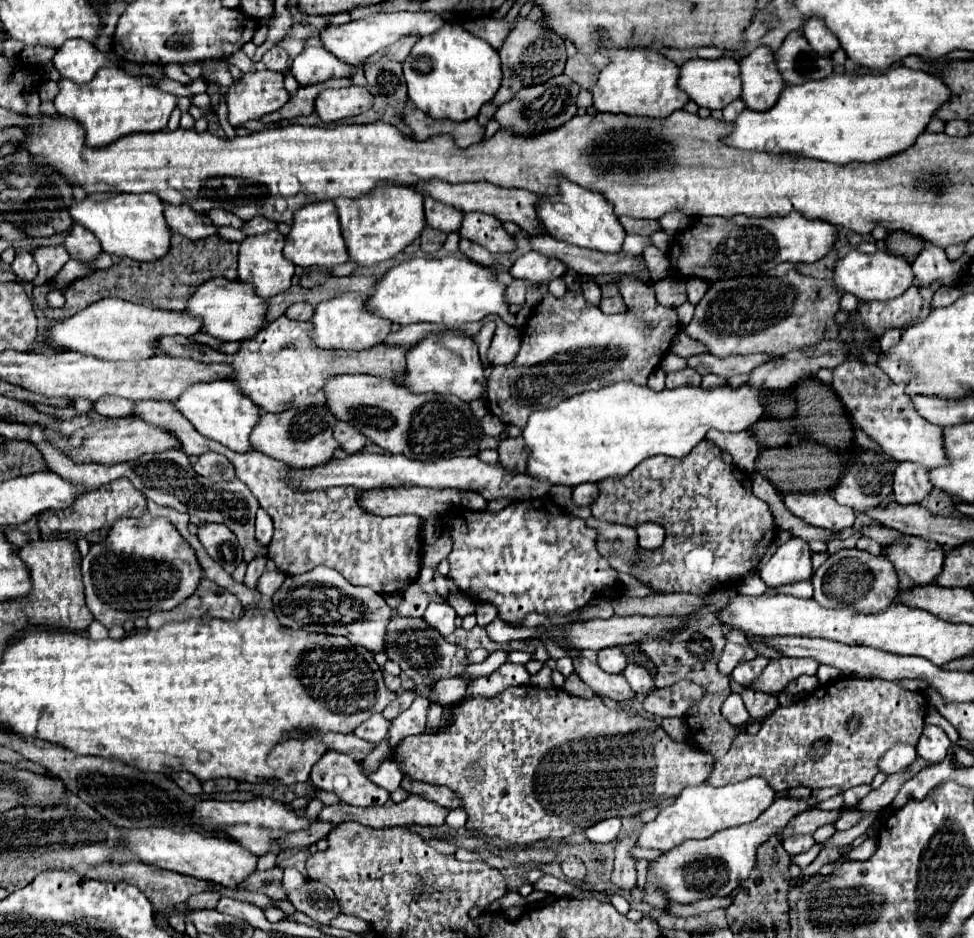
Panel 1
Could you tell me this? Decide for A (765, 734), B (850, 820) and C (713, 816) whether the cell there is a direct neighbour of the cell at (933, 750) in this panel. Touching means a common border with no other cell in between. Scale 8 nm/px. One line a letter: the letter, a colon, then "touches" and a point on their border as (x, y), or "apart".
A: touches (920, 734)
B: apart
C: apart

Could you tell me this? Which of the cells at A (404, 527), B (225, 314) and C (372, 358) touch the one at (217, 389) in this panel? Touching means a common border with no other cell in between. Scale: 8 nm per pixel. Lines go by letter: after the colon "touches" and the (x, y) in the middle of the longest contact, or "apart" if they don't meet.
A: touches (202, 433)
B: apart
C: touches (245, 395)

